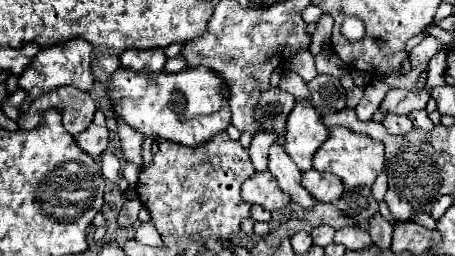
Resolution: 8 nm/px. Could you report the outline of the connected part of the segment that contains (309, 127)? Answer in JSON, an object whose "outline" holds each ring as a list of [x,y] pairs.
{"outline":[[[296,104],[288,116],[284,148],[302,172],[312,168],[312,156],[326,138],[328,128],[322,124],[318,110]]]}

